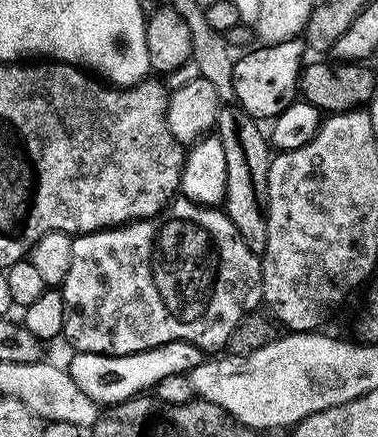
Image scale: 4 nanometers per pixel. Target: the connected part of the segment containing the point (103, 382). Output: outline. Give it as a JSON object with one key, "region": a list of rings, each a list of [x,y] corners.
{"region":[[[184,340],[163,343],[161,346],[147,351],[134,352],[131,355],[107,356],[92,352],[75,352],[67,363],[67,371],[77,386],[99,406],[110,406],[130,400],[159,384],[162,378],[173,374],[189,374],[197,366],[203,364],[204,349]]]}

